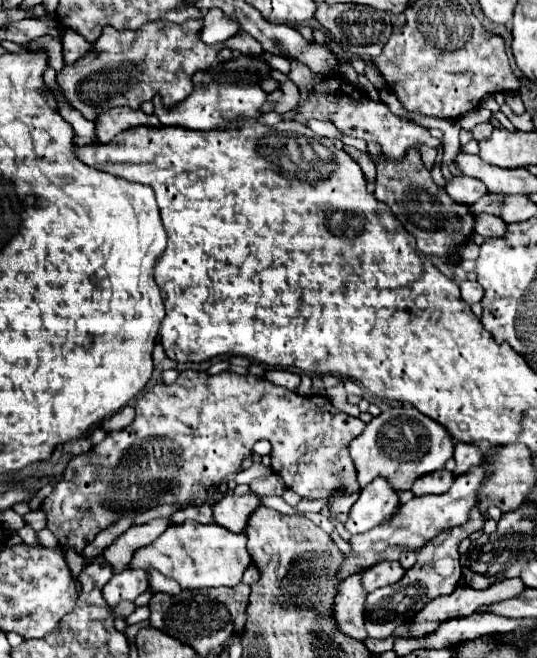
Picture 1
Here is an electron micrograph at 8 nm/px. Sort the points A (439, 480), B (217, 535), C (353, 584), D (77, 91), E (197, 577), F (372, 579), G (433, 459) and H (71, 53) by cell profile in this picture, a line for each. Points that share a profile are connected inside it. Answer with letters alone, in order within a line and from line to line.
A
B E
C
D
F
G
H

